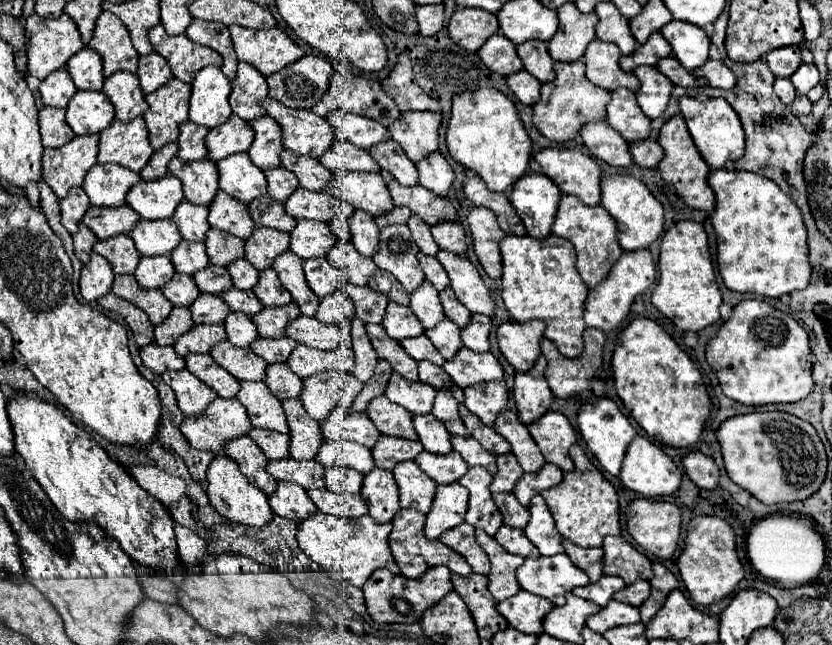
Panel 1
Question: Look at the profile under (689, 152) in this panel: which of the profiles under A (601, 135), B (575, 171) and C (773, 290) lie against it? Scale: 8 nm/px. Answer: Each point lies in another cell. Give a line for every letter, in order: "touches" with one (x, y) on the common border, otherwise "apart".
A: apart
B: apart
C: touches (711, 189)

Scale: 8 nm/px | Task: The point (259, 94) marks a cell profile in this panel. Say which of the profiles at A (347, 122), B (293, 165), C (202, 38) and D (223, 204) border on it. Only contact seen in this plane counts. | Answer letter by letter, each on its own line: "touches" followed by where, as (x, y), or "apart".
A: apart
B: apart
C: touches (235, 71)
D: apart

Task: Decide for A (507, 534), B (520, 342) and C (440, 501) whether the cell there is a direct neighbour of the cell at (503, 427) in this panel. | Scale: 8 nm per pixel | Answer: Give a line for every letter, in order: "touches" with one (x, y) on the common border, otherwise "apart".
A: apart
B: apart
C: apart

